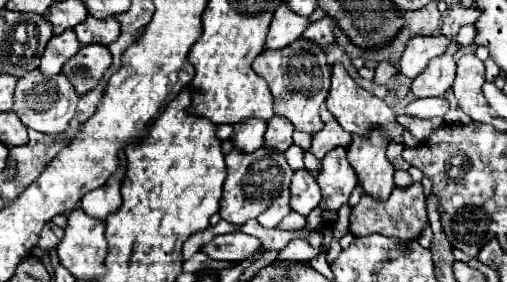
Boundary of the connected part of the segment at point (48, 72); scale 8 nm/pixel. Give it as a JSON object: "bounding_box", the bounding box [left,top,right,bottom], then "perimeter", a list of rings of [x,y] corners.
{"bounding_box":[40,32,80,76],"perimeter":[[[62,32],[60,36],[52,36],[50,44],[46,44],[46,52],[42,54],[40,72],[44,76],[56,76],[62,68],[62,64],[78,52],[80,44],[74,36],[74,32]]]}

